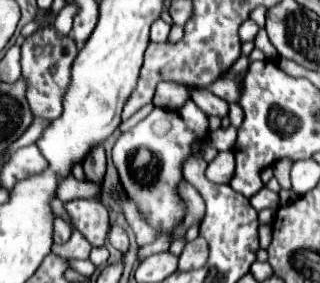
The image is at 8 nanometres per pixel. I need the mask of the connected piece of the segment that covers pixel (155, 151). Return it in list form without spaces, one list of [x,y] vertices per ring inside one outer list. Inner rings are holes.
[[[188,99],[180,109],[158,109],[154,107],[152,113],[142,119],[136,127],[126,131],[118,137],[112,149],[112,161],[118,171],[120,185],[128,199],[132,199],[138,207],[138,211],[144,215],[146,223],[158,231],[158,237],[154,243],[142,245],[138,249],[138,261],[150,257],[152,253],[168,251],[172,241],[172,231],[180,225],[180,219],[184,219],[186,205],[184,199],[178,193],[178,185],[182,181],[182,165],[190,157],[192,147],[202,141],[208,135],[208,115]],[[138,151],[150,151],[150,159],[146,165],[136,167],[134,157]]]

